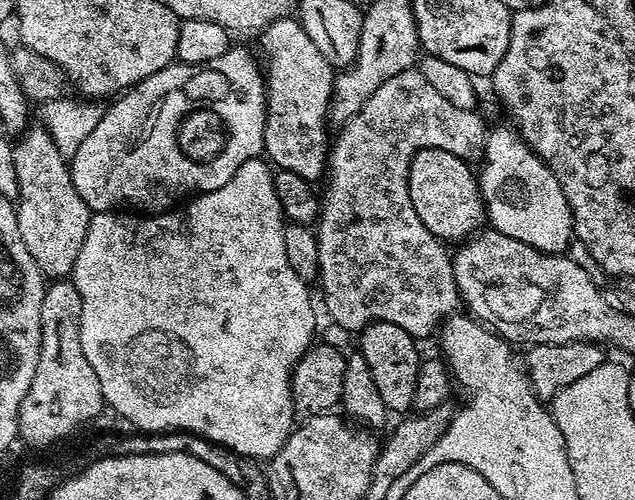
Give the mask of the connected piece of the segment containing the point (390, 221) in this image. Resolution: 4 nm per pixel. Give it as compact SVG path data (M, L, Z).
M419 69L395 73L367 97L363 109L340 124L327 164L329 192L324 192L319 222L316 224L319 249L319 284L325 294L328 318L343 325L343 329L357 333L366 323L387 321L399 325L407 334L424 341L436 332L450 315L458 314L462 306L461 294L455 285L453 260L446 244L436 239L419 221L415 205L409 196L409 170L415 153L423 149L447 149L466 161L482 158L487 126L480 114L471 109L455 109L444 99Z

